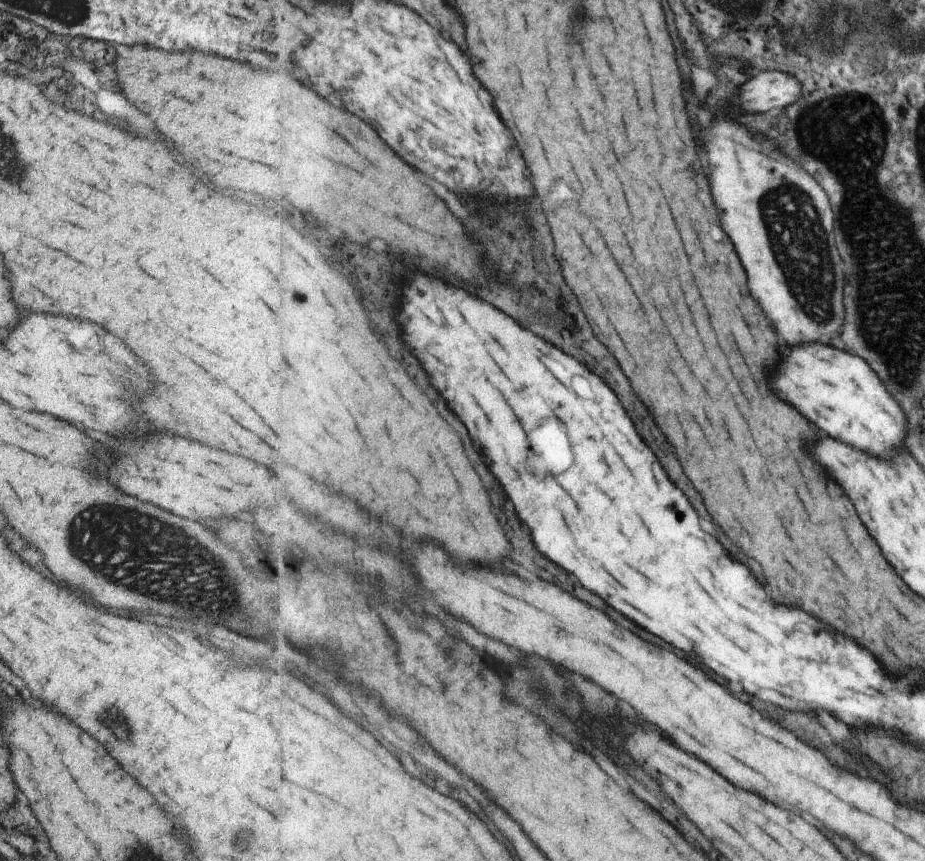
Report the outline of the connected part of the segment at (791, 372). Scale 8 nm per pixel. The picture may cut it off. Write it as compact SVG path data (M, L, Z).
M819 342L787 348L769 384L781 400L795 406L801 414L807 414L811 422L833 438L843 438L843 442L851 442L851 446L859 446L881 458L894 457L905 448L905 412L887 392L869 362L851 352Z

